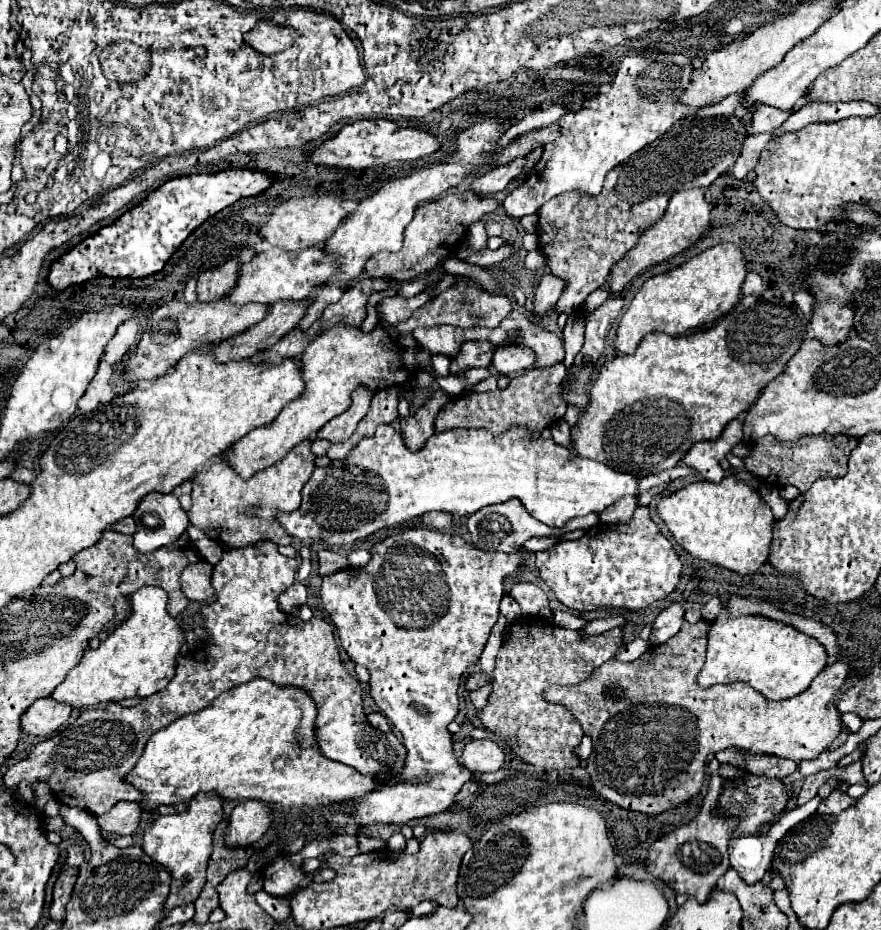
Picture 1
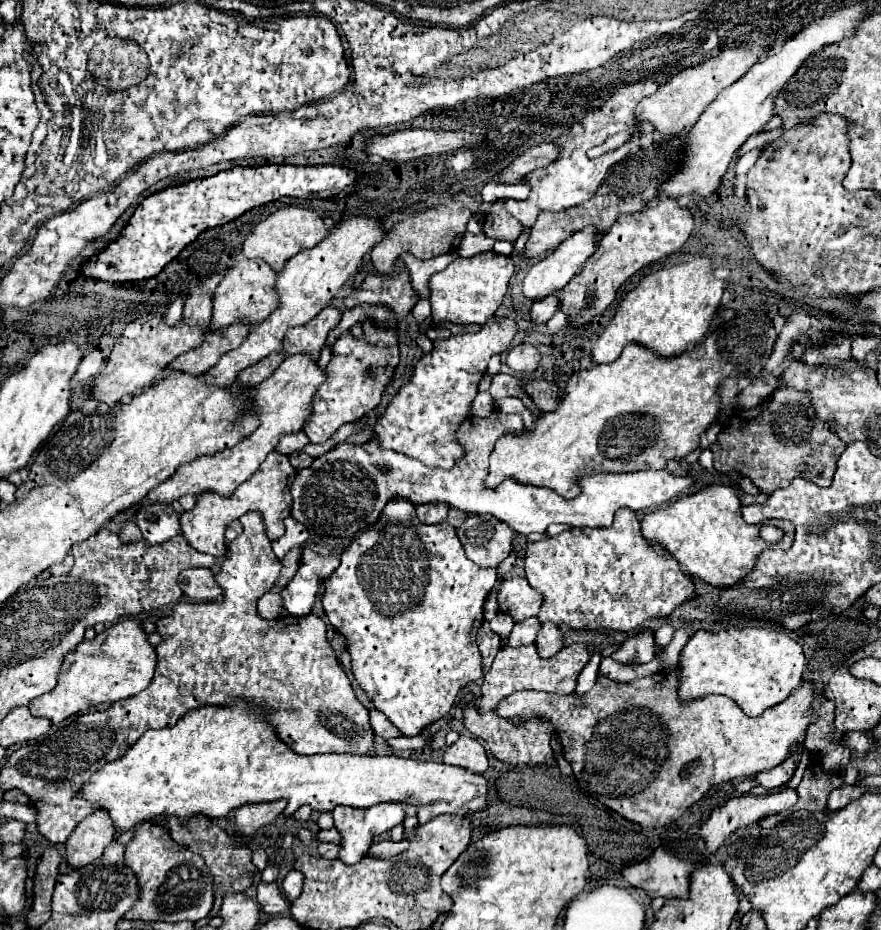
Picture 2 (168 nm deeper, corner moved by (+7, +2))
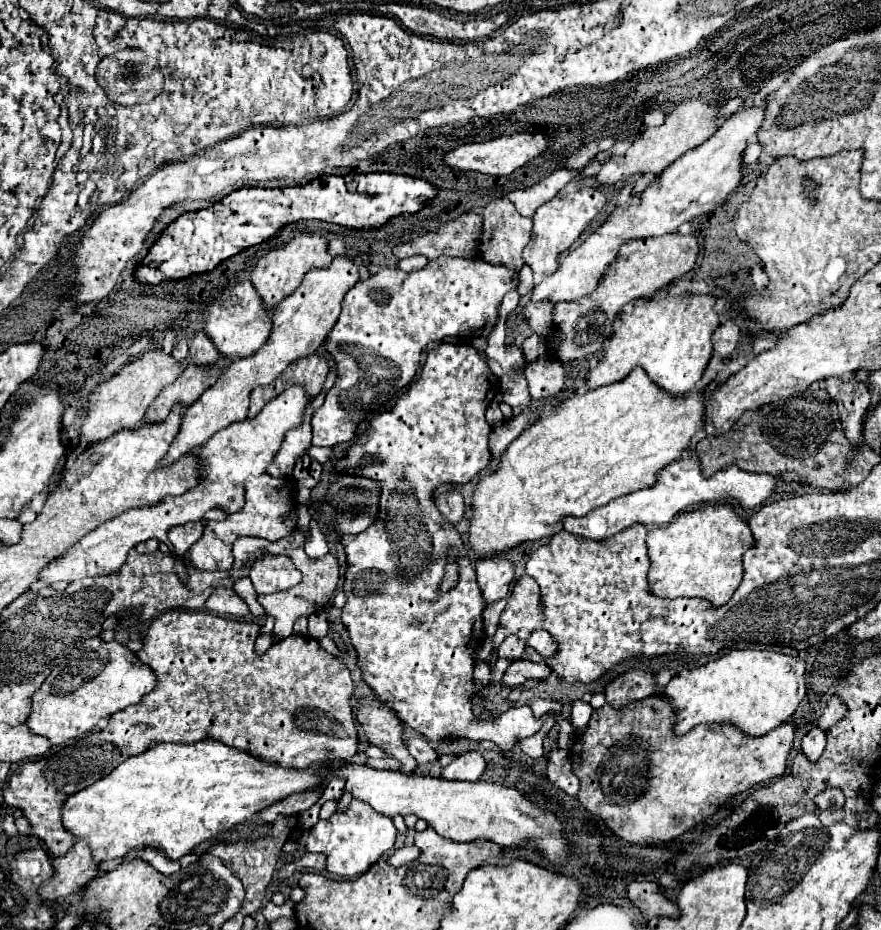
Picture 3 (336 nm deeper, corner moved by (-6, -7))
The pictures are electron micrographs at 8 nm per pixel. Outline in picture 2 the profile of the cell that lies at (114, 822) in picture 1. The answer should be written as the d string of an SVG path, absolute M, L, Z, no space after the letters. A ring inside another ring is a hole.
M97 810L87 816L67 838L65 842L65 860L73 868L87 866L89 862L97 860L103 850L111 844L117 834L117 826L113 824L109 812Z

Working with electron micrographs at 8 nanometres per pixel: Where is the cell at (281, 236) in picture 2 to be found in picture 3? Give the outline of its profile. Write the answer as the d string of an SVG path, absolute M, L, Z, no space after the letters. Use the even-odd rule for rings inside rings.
M302 233L296 239L292 239L288 245L284 245L282 251L272 251L272 253L264 255L258 261L258 265L256 265L256 269L254 269L252 277L250 277L254 289L262 297L264 307L274 309L282 299L292 295L310 269L324 269L326 265L330 265L332 257L326 253L326 247L328 247L328 243L326 243L326 239L322 235L318 235L318 233Z

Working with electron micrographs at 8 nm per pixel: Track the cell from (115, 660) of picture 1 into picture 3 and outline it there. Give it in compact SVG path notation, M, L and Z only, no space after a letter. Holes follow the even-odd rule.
M100 637L88 639L72 657L54 665L44 685L32 697L32 713L26 725L32 733L46 737L52 745L62 745L66 739L74 739L94 729L94 725L114 715L128 705L136 705L156 685L156 675L150 667L140 665L130 649L116 641L102 641Z

